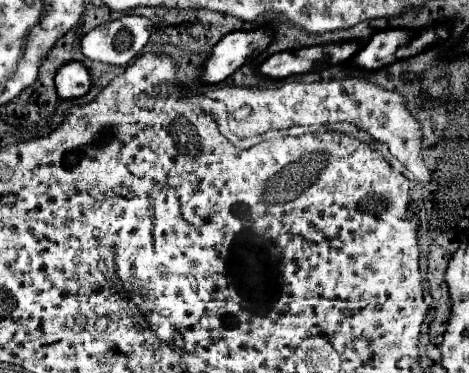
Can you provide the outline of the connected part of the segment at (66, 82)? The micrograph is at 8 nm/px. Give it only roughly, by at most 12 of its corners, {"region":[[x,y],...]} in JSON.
{"region":[[80,62],[60,66],[54,82],[60,98],[80,98],[90,90]]}

